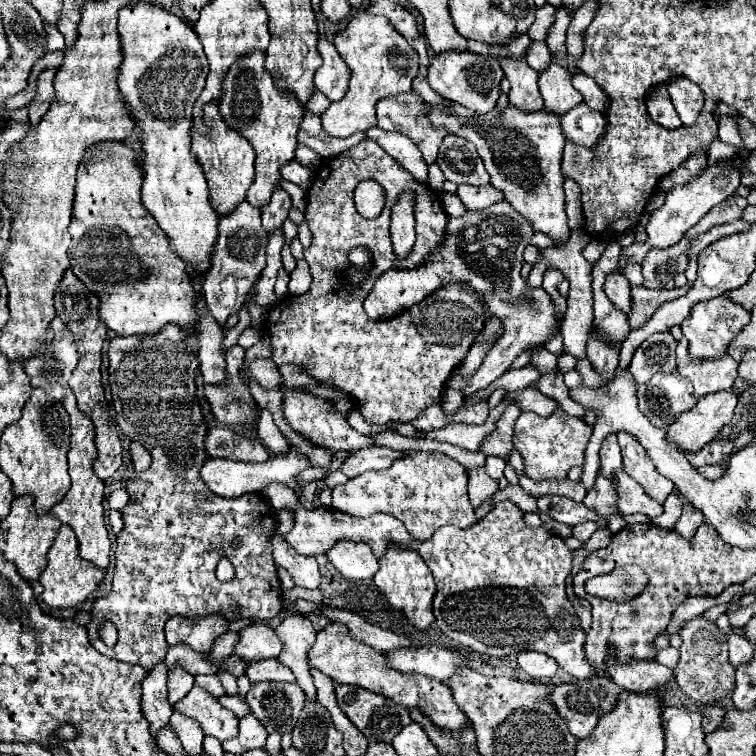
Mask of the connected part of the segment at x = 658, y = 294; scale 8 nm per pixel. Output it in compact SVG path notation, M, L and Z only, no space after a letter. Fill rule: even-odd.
M687 282L686 286L682 288L672 288L672 290L644 290L642 286L634 286L630 284L630 292L632 292L632 306L630 306L630 312L628 312L628 318L630 318L630 326L632 328L640 328L644 326L650 316L656 312L656 308L660 304L664 304L666 300L672 300L672 298L678 298L683 296L692 287L692 282Z

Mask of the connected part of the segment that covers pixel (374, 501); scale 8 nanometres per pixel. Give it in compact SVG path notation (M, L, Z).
M414 452L396 460L388 470L366 472L332 490L332 508L350 516L370 516L376 512L398 518L416 540L428 540L436 528L452 524L468 528L476 522L474 506L468 502L468 474L462 464L440 452Z

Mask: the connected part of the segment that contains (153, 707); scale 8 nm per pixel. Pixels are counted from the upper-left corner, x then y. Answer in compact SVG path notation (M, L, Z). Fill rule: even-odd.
M160 662L156 664L156 668L150 670L150 674L142 682L142 710L144 710L144 716L150 720L152 736L156 736L158 730L168 724L174 712L168 702L166 674L168 674L168 668L164 662Z

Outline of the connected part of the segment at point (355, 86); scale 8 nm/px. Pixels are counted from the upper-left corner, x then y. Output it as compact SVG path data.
M364 10L354 12L352 20L342 28L340 34L336 34L334 46L350 68L350 82L346 96L338 102L332 102L320 118L322 130L328 136L348 138L354 132L366 132L368 128L376 126L378 100L412 90L412 80L418 74L420 62L418 52L384 16L372 16Z

